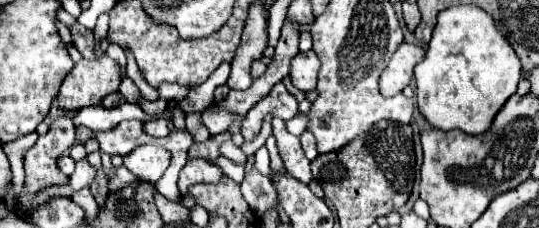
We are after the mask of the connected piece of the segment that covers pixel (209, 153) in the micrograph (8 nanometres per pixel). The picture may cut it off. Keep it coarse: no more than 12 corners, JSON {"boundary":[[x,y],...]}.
{"boundary":[[229,131],[211,135],[203,143],[193,143],[189,159],[215,163],[221,157],[219,147],[231,141]]}

